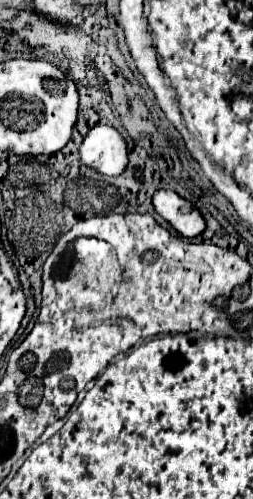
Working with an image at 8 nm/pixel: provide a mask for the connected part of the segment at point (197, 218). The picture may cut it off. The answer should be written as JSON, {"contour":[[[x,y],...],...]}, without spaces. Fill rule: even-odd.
{"contour":[[[158,190],[152,198],[152,204],[154,210],[184,238],[194,238],[206,228],[200,212],[172,190]]]}

